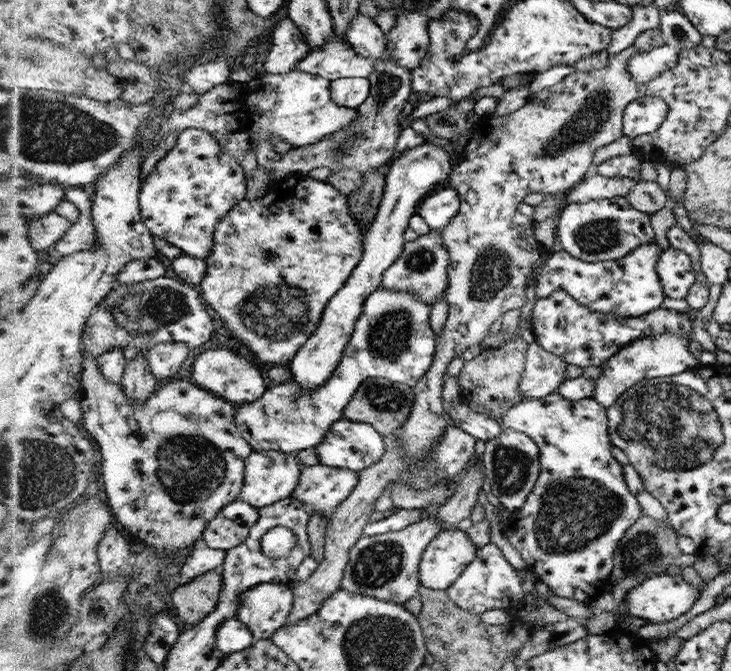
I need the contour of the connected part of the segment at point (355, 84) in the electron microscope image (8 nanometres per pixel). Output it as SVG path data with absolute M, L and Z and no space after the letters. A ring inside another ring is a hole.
M348 77L332 80L332 99L338 106L356 109L364 104L369 97L370 86L368 78Z

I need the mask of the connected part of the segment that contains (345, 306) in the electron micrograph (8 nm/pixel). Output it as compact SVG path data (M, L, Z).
M426 142L422 146L412 148L400 154L394 162L387 166L385 171L385 189L380 199L380 207L376 217L365 231L365 252L360 265L352 273L345 287L329 301L322 314L322 321L317 326L316 332L301 346L300 352L288 363L292 371L292 381L296 381L301 389L315 391L333 376L345 350L349 346L350 337L356 328L358 317L363 313L365 301L381 287L384 273L404 252L405 244L402 234L408 228L408 220L416 212L416 204L428 192L448 178L452 166L446 150L440 146Z

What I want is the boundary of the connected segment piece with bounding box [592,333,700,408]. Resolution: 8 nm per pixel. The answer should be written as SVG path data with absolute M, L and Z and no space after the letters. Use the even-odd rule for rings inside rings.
M660 333L652 335L645 342L638 340L625 344L616 354L610 356L605 363L599 367L602 369L601 375L593 380L594 394L602 406L608 408L616 404L617 400L626 389L632 388L637 382L652 377L669 377L682 374L696 364L700 364L690 352L688 352L688 342L691 341L690 333Z

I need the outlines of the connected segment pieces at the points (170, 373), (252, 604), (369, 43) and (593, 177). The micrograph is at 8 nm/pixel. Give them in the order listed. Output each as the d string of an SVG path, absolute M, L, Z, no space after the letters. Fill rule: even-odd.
M178 341L154 346L149 351L151 371L154 371L161 382L172 380L182 370L184 362L190 358L192 349L188 343Z
M265 582L258 588L247 590L241 596L241 613L239 618L255 634L256 639L271 639L279 629L284 627L292 611L292 590L288 585Z
M358 13L345 34L345 40L364 58L383 58L387 45L387 35L377 23Z
M592 173L585 177L584 180L566 192L564 205L626 197L639 182L639 180L629 178L605 178L602 175Z

